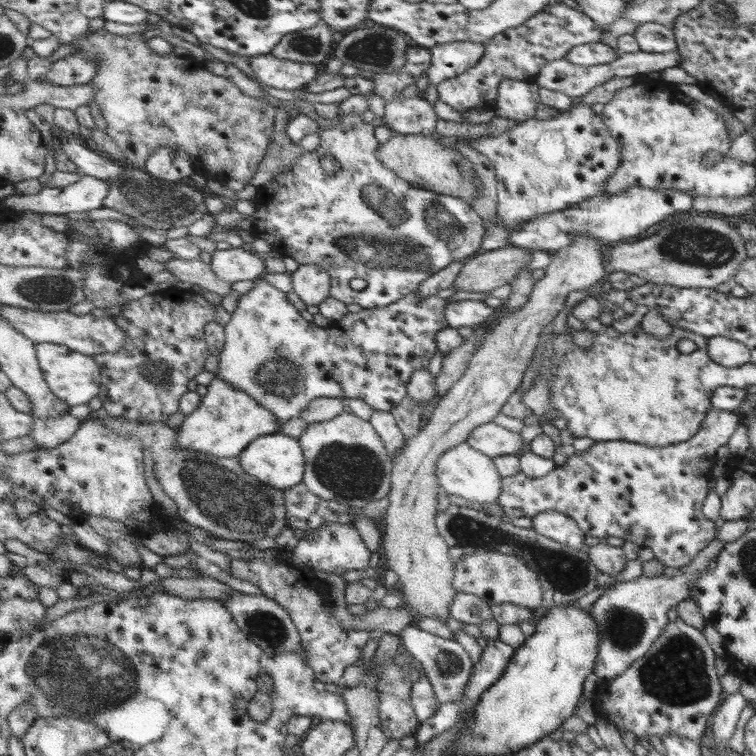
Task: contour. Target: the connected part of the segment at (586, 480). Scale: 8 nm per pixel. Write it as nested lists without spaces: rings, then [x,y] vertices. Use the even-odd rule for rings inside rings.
[[[712,407],[700,425],[698,432],[690,439],[684,442],[675,443],[666,447],[648,447],[644,444],[632,443],[632,441],[595,441],[596,443],[585,450],[584,452],[577,452],[575,456],[570,457],[570,461],[566,465],[554,470],[549,476],[545,478],[533,478],[520,472],[514,477],[504,477],[502,480],[502,497],[500,497],[499,504],[504,507],[508,520],[510,518],[522,518],[529,517],[534,520],[538,514],[542,512],[550,512],[550,510],[558,510],[571,518],[574,518],[578,522],[578,525],[584,530],[586,535],[591,537],[598,537],[607,539],[608,537],[622,538],[625,542],[633,542],[639,548],[651,548],[656,559],[658,559],[664,566],[670,566],[676,571],[698,556],[698,553],[717,536],[717,531],[712,520],[708,520],[704,514],[702,514],[702,506],[708,492],[708,482],[710,481],[710,474],[714,469],[714,464],[717,462],[717,450],[728,445],[730,437],[735,433],[736,427],[741,422],[741,415],[733,411],[718,410]]]

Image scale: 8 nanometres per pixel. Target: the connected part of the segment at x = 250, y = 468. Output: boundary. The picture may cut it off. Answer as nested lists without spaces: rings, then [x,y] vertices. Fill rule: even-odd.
[[[283,432],[261,436],[239,458],[246,472],[284,492],[303,484],[307,474],[307,458],[302,440]]]

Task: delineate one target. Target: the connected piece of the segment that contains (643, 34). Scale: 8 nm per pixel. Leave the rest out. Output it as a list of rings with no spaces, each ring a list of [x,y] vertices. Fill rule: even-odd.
[[[658,23],[640,24],[632,36],[643,52],[662,54],[677,50],[673,28]]]

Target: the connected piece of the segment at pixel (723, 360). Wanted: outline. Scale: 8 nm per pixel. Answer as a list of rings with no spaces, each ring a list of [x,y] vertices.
[[[725,336],[707,337],[707,353],[709,357],[724,367],[740,367],[750,362],[749,348]]]

